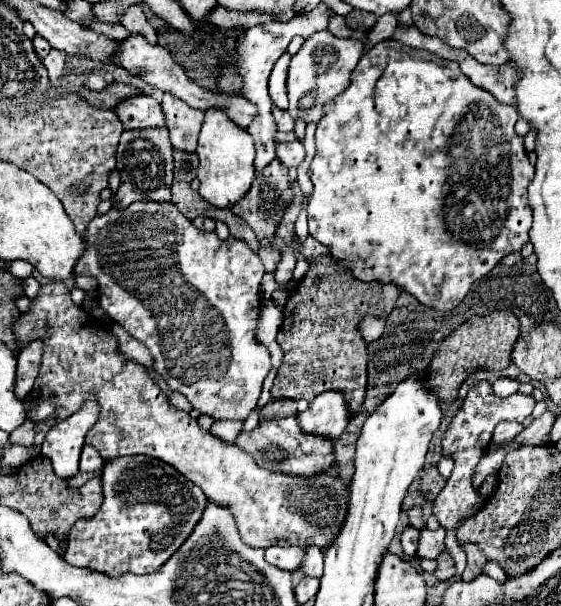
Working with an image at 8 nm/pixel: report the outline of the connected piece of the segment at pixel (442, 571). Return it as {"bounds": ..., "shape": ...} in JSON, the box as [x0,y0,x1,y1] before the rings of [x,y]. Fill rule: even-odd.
{"bounds":[435,551,455,581],"shape":[[[443,551],[439,557],[437,557],[437,569],[435,569],[435,577],[445,581],[445,579],[451,579],[455,575],[455,567],[453,567],[453,559],[447,551]]]}

